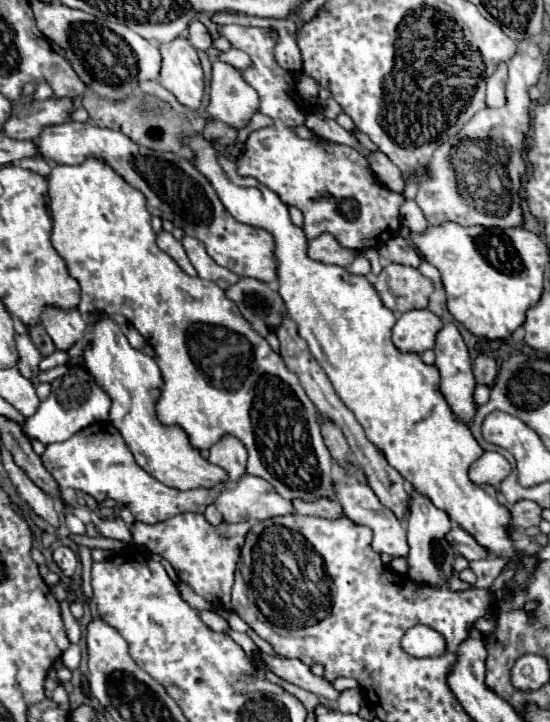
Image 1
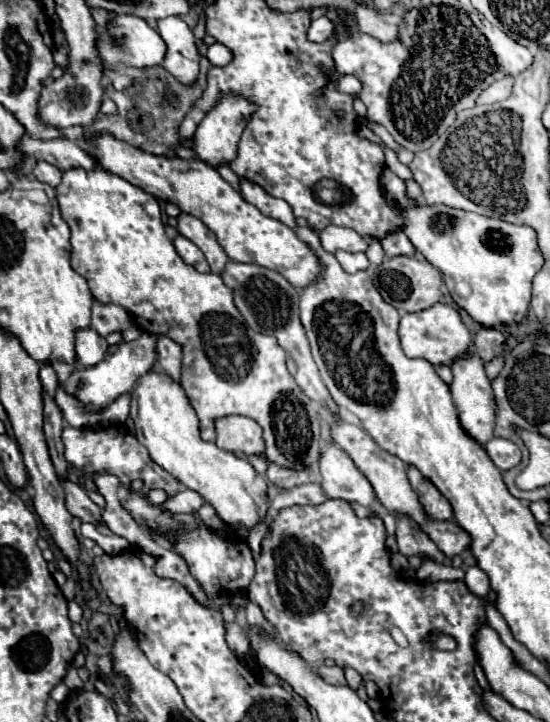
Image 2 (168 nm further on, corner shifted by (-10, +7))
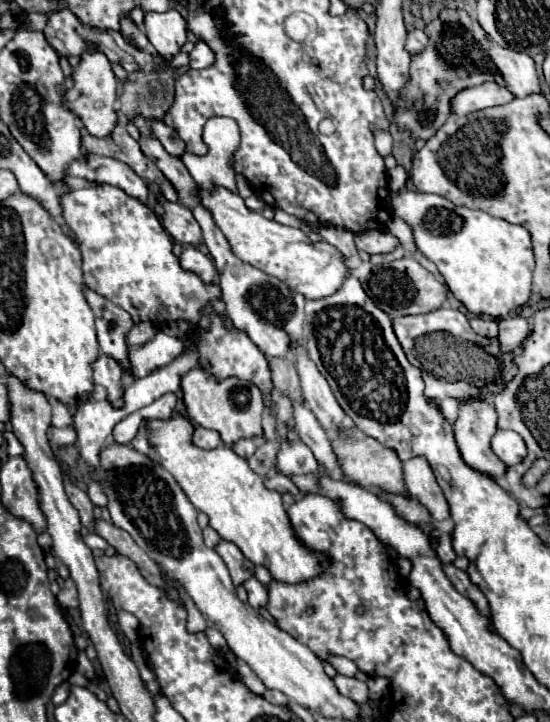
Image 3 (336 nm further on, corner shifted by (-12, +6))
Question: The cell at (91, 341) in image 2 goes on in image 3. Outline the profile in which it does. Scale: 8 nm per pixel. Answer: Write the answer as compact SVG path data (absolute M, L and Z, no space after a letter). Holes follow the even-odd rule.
M100 354L94 362L92 362L92 370L94 370L94 382L102 384L108 390L108 398L112 398L112 402L116 402L116 406L120 406L120 390L124 390L122 384L122 368L120 364L106 356Z

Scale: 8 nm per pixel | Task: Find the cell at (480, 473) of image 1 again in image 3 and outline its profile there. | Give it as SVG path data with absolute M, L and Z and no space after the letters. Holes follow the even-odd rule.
M498 430L492 436L492 452L506 464L514 466L526 458L524 440L512 430Z

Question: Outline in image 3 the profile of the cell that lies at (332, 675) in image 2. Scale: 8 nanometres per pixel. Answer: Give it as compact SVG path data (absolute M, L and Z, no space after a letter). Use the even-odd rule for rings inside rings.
M338 674L338 676L334 678L334 684L336 684L336 688L338 688L344 696L356 700L358 704L366 704L366 702L368 702L368 686L366 686L364 682L360 682L360 680L356 680L356 678L348 678L348 676L340 676L340 674Z

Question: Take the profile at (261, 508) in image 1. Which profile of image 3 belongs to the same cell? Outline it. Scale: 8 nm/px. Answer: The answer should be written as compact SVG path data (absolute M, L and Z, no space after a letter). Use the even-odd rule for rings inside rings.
M296 440L296 442L282 442L278 460L276 460L276 468L278 468L278 472L282 472L286 476L316 474L318 462L306 444Z

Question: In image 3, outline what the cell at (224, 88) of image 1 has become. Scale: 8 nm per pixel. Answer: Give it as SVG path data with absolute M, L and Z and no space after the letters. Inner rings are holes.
M214 116L204 124L204 134L202 134L204 144L208 146L208 152L198 156L198 154L182 154L182 162L186 164L188 172L196 180L200 188L212 188L212 186L224 186L232 192L236 192L236 182L234 182L234 152L240 146L240 128L236 120L224 118L224 116Z

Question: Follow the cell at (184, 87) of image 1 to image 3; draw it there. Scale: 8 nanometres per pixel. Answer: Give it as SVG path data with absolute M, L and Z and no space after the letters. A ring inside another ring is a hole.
M174 8L162 14L146 12L144 28L152 46L166 60L172 60L180 52L180 46L186 44L186 20Z

